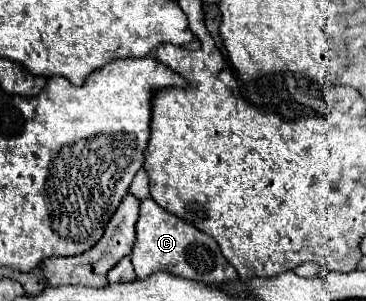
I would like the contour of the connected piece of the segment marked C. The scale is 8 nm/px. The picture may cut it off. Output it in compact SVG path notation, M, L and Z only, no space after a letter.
M151 197L141 201L139 221L137 221L137 241L133 245L131 261L139 279L147 279L155 271L165 271L177 277L185 277L191 281L201 281L209 285L231 283L237 281L237 271L231 263L221 255L219 245L193 225L185 223L177 215L159 207Z

